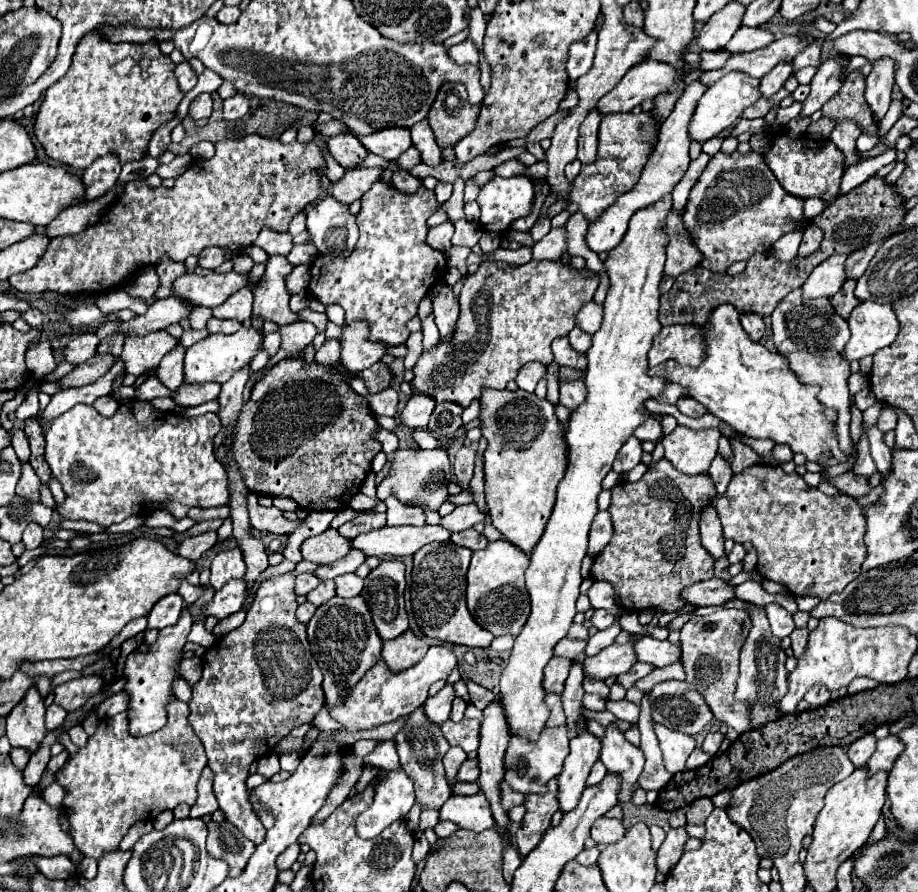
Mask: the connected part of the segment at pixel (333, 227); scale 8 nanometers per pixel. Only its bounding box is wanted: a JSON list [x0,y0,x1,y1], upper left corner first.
[308,195,358,257]

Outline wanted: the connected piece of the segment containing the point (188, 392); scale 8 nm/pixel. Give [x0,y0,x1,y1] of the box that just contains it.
[172,383,220,407]

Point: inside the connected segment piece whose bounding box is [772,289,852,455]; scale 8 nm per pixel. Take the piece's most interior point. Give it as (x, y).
(809, 332)

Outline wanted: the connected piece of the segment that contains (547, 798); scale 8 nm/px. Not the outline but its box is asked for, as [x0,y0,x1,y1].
[516,779,558,857]

